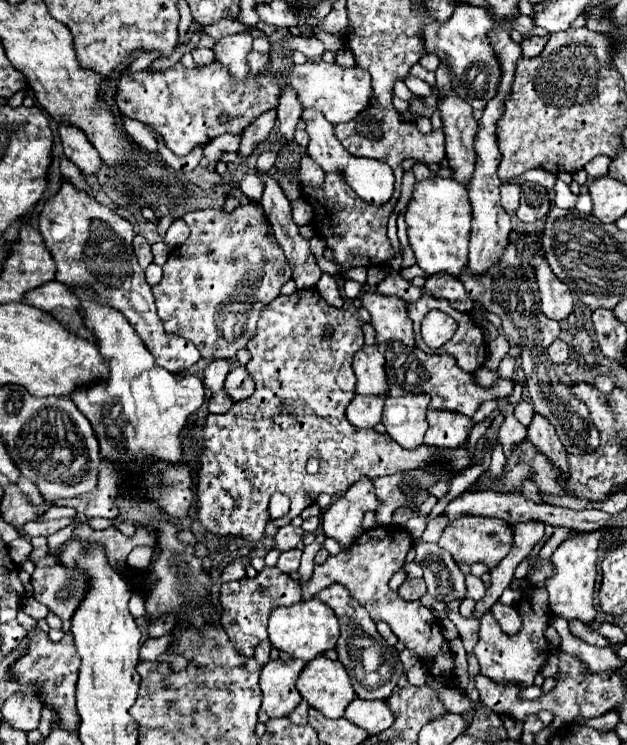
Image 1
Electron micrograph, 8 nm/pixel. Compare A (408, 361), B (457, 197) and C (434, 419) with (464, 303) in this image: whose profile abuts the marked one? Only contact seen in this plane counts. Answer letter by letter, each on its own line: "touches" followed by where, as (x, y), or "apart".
A: apart
B: touches (446, 273)
C: apart

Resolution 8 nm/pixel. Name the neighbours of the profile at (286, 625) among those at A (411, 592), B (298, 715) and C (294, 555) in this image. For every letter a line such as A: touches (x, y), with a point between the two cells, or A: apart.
A: apart
B: apart
C: apart

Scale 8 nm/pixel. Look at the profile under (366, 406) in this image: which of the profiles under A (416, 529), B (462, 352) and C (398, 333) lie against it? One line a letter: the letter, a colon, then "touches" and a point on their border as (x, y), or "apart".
A: apart
B: apart
C: apart

